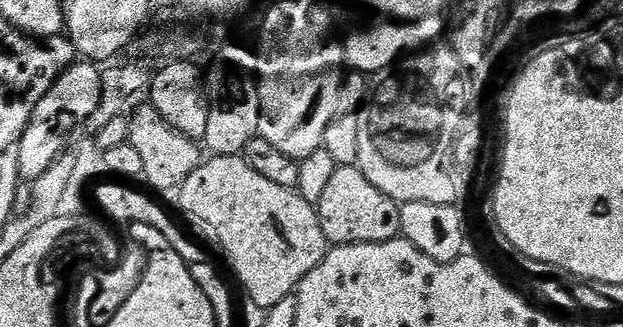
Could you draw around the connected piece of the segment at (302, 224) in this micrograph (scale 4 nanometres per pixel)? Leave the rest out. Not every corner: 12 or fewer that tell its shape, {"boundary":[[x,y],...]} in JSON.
{"boundary":[[206,157],[184,225],[270,310],[326,256],[316,205]]}

